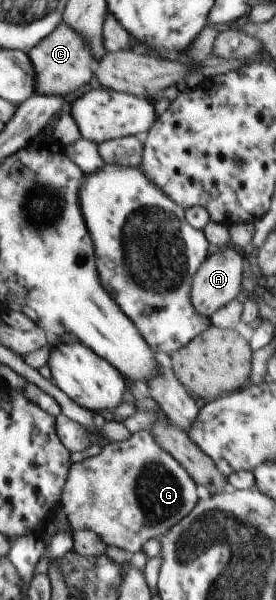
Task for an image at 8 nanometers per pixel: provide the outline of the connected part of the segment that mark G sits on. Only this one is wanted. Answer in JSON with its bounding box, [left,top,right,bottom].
[60,429,199,554]

